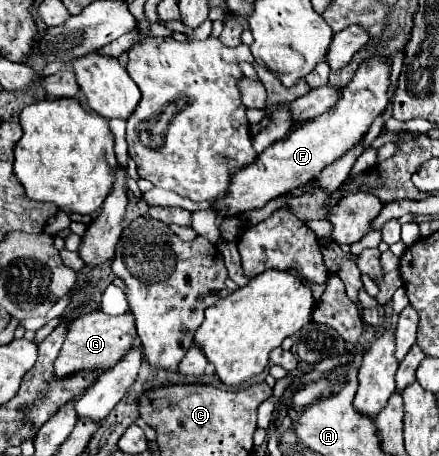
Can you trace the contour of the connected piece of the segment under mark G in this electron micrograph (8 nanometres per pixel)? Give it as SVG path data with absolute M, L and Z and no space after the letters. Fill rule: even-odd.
M92 311L74 317L66 323L66 341L60 349L58 359L54 361L54 375L58 379L72 377L80 371L96 371L96 369L108 369L126 355L126 349L134 345L136 329L134 329L134 317L132 313L124 313L118 317L106 315L102 311Z

